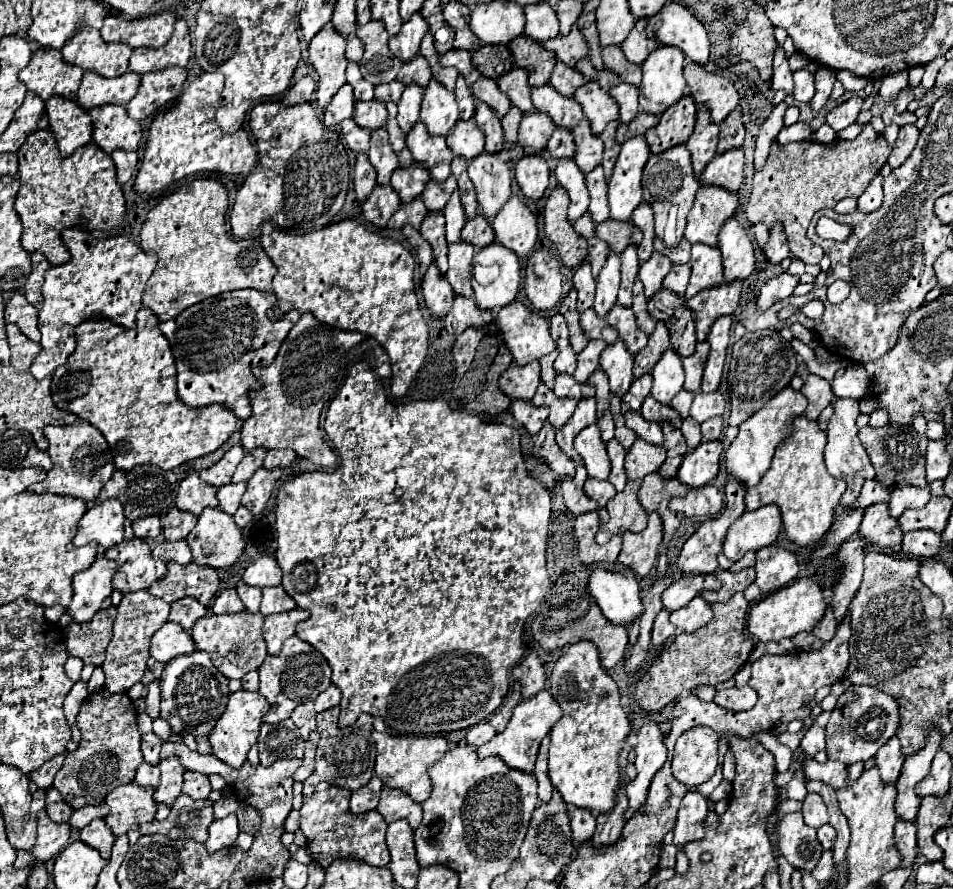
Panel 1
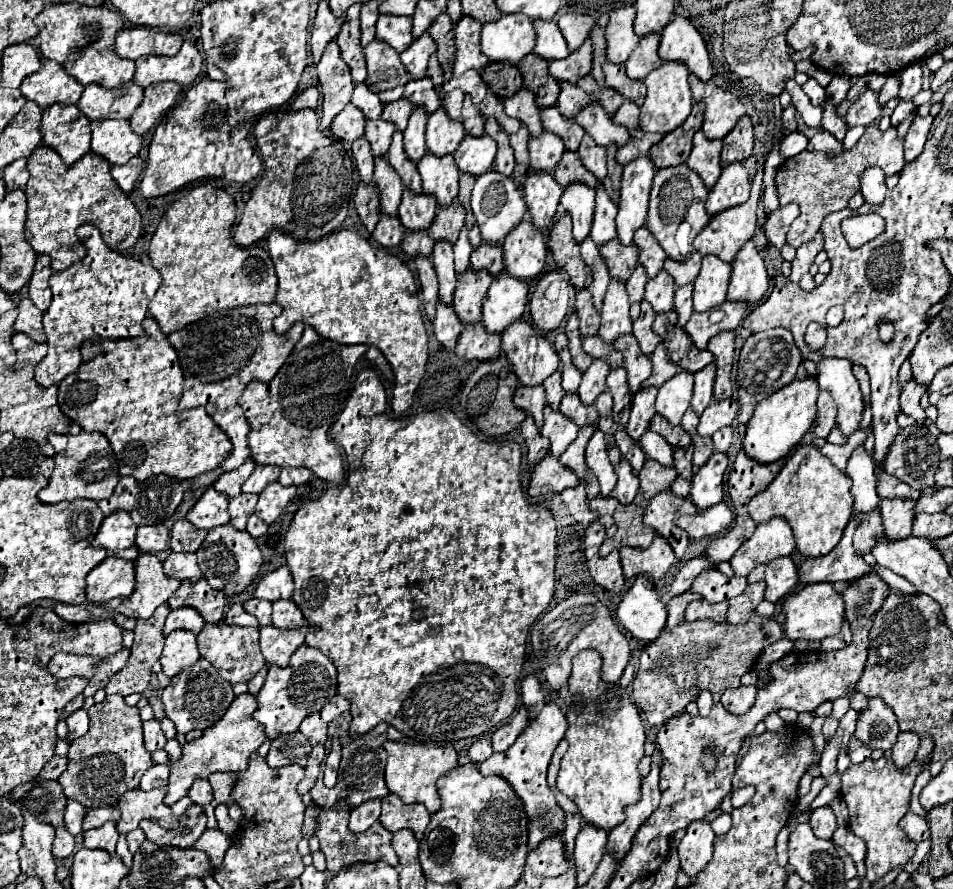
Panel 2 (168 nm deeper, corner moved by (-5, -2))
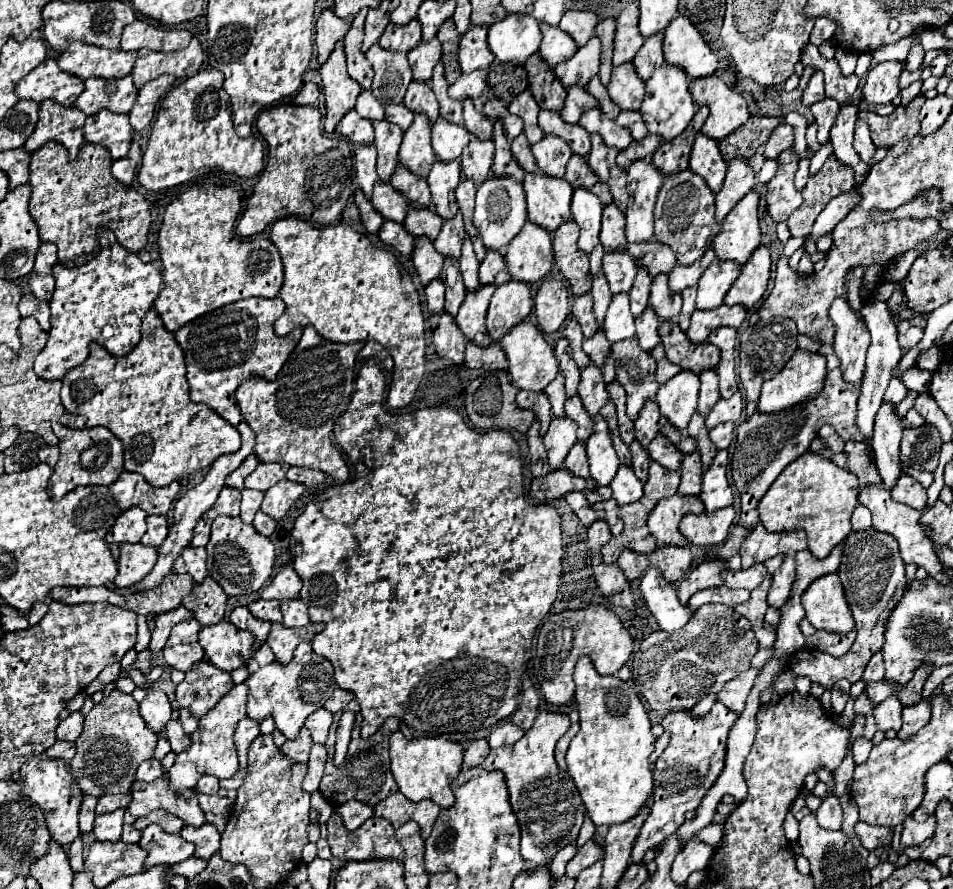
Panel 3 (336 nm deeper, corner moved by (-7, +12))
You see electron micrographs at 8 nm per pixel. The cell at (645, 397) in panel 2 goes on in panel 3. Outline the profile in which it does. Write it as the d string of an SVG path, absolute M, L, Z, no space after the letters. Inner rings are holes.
M648 401L646 407L640 411L638 421L634 421L636 439L640 441L642 447L648 447L650 441L652 441L652 437L658 435L658 419L660 419L658 405L654 401Z

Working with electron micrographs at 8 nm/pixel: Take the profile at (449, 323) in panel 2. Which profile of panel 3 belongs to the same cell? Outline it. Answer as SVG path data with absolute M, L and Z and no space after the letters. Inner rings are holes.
M448 313L440 315L440 325L434 331L434 347L436 353L444 359L450 359L454 365L464 365L464 349L466 349L466 337L462 337L454 317Z

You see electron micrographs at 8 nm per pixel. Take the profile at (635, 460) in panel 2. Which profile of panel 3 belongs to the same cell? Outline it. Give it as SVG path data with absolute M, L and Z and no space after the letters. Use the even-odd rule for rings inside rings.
M634 441L630 445L630 455L632 455L632 469L634 469L636 477L642 483L646 483L646 479L648 479L648 467L650 467L650 457L648 457L646 449L638 441Z

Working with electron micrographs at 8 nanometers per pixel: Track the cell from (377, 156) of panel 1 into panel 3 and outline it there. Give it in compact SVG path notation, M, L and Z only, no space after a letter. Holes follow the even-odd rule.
M376 181L374 185L374 195L372 195L372 205L374 209L388 221L402 223L406 219L408 211L408 201L400 197L398 191L394 191L392 185L384 185Z

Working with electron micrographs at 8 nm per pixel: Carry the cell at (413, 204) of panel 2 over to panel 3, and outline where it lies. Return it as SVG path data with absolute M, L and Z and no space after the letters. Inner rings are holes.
M410 205L404 227L414 237L430 237L430 241L434 241L434 237L438 237L438 229L442 229L442 219L432 209L418 209Z

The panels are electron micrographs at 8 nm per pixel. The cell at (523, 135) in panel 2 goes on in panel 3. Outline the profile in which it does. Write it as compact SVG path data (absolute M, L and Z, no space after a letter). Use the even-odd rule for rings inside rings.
M520 133L516 139L512 139L512 155L514 155L514 159L518 161L518 165L524 171L532 171L532 173L538 171L536 161L534 161L534 155L530 151L530 145L528 145L524 133Z

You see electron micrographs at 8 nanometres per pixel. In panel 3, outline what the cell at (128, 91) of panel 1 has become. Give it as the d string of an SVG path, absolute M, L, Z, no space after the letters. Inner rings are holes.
M130 75L114 81L90 77L84 81L84 91L74 105L86 115L94 115L100 109L108 109L112 113L128 113L136 101L136 93L138 89Z

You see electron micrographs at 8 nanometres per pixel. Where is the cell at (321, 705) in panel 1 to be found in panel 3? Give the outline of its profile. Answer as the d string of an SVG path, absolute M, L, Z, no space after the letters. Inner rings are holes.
M336 689L334 693L332 693L332 697L326 701L326 709L330 711L330 713L338 713L338 711L342 711L350 701L354 699L354 695L350 693L350 691L344 691L344 689Z

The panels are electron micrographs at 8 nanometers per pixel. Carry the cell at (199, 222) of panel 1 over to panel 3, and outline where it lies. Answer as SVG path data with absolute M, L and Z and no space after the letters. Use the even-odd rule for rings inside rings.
M218 185L188 187L166 207L158 233L164 289L154 303L166 331L176 331L196 317L240 299L278 297L282 287L280 253L270 241L262 245L258 239L240 239L234 233L240 211L238 191Z

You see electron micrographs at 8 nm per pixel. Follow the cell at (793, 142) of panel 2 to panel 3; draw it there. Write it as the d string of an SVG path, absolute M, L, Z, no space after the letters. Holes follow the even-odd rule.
M778 125L764 145L764 155L768 159L776 159L790 145L794 145L794 129L790 125Z

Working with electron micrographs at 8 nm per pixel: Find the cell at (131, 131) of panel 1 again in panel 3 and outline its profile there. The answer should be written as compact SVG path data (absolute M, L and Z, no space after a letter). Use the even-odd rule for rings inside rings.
M106 109L90 115L84 123L84 139L86 143L106 147L114 161L126 157L132 143L132 127L128 123L128 115L116 115Z

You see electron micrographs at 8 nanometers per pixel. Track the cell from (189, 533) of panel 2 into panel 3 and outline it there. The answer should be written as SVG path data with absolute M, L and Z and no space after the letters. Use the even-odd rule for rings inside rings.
M204 517L198 521L196 529L194 529L194 539L192 539L192 547L204 547L210 539L210 525L212 521L206 521Z

